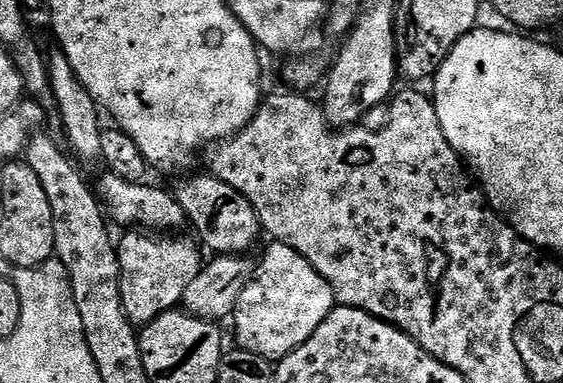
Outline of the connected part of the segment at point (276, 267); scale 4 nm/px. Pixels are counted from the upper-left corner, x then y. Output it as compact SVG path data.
M268 243L267 254L263 261L251 273L251 281L241 290L241 298L237 298L237 306L233 313L235 320L235 340L240 349L253 354L261 354L261 358L278 362L284 360L290 352L297 350L325 322L329 313L334 312L337 301L329 282L313 270L313 266L297 250L284 244Z

